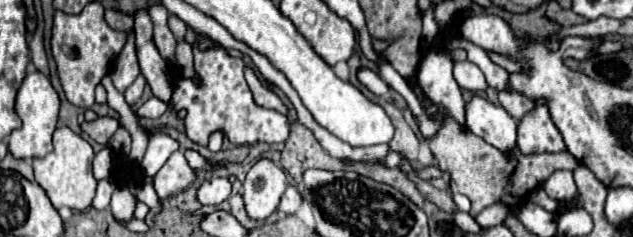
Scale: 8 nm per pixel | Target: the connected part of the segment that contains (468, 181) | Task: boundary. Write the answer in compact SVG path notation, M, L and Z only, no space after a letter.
M422 98L420 104L428 118L440 122L440 130L430 138L430 150L438 160L438 168L448 176L450 184L454 184L454 188L460 194L470 198L470 216L476 216L484 208L498 202L506 204L508 208L518 208L522 206L522 202L528 200L528 196L534 190L538 190L544 184L544 180L548 180L548 176L552 176L558 170L574 170L578 166L576 158L568 150L558 154L524 156L516 146L512 148L512 152L508 152L508 156L504 156L504 152L480 140L480 136L474 136L472 132L468 132L468 128L456 124L456 120L452 120L450 114L440 116L438 106L428 98Z

